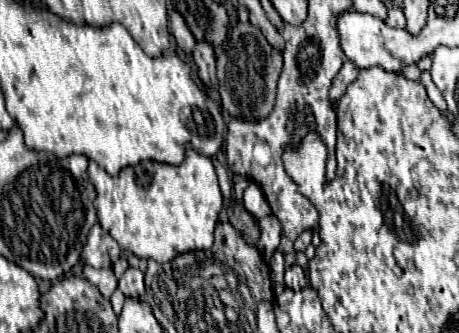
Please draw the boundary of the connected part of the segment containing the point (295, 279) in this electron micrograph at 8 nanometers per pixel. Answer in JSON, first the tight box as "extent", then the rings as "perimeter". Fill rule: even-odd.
{"extent":[285,263,307,291],"perimeter":[[[297,263],[285,271],[285,285],[287,285],[289,289],[293,289],[293,291],[301,291],[301,289],[307,285],[305,271],[303,271]]]}

